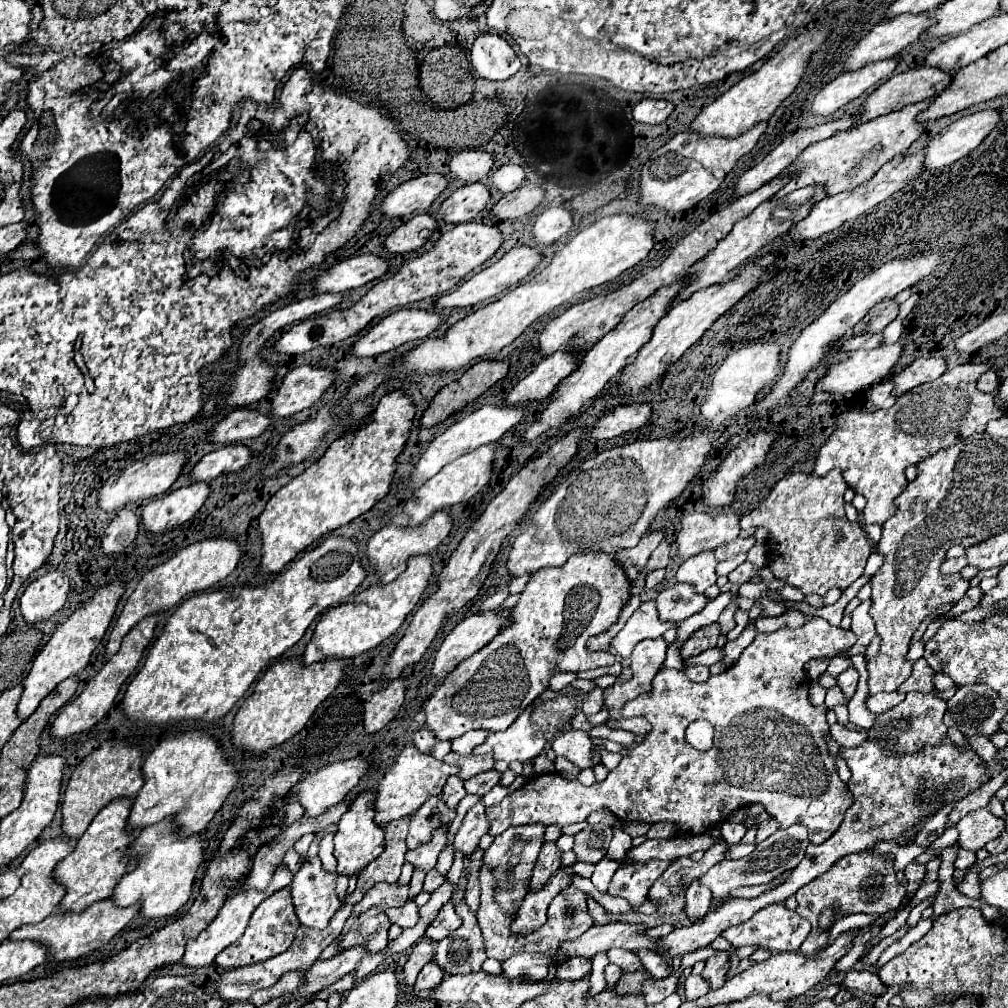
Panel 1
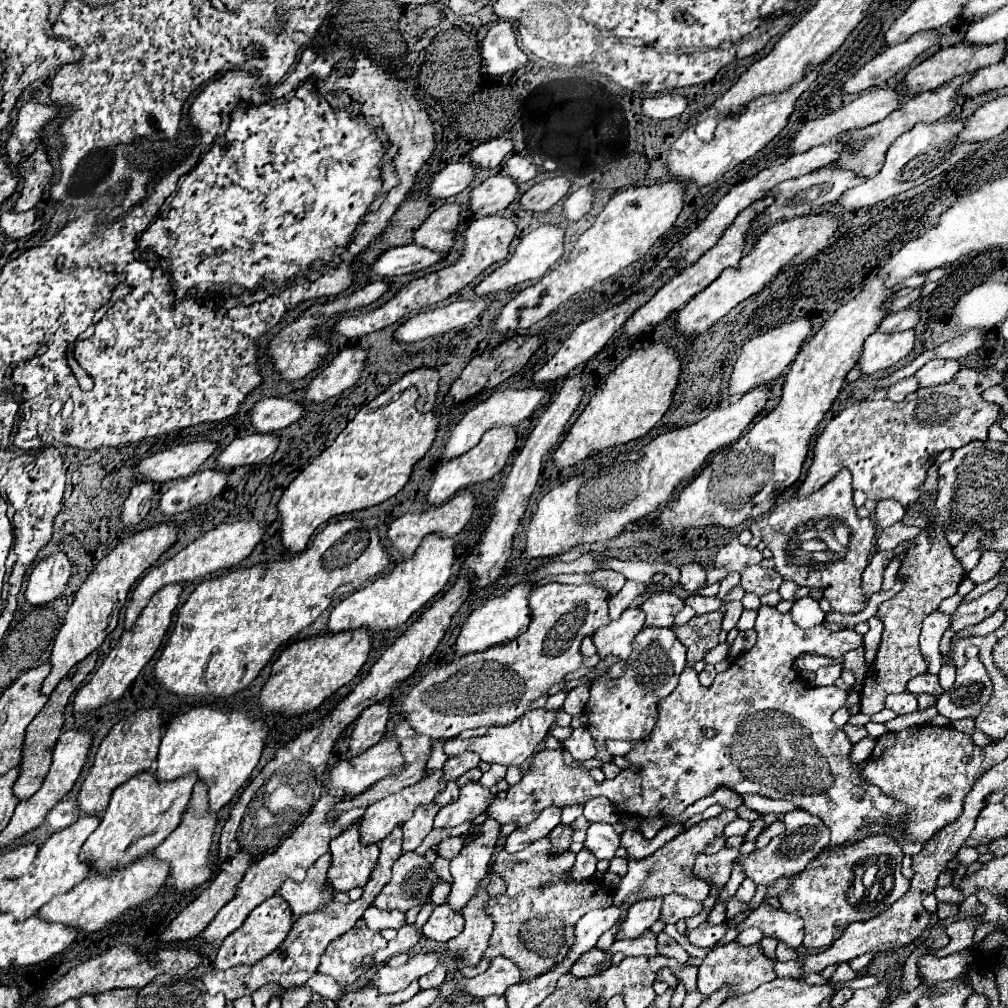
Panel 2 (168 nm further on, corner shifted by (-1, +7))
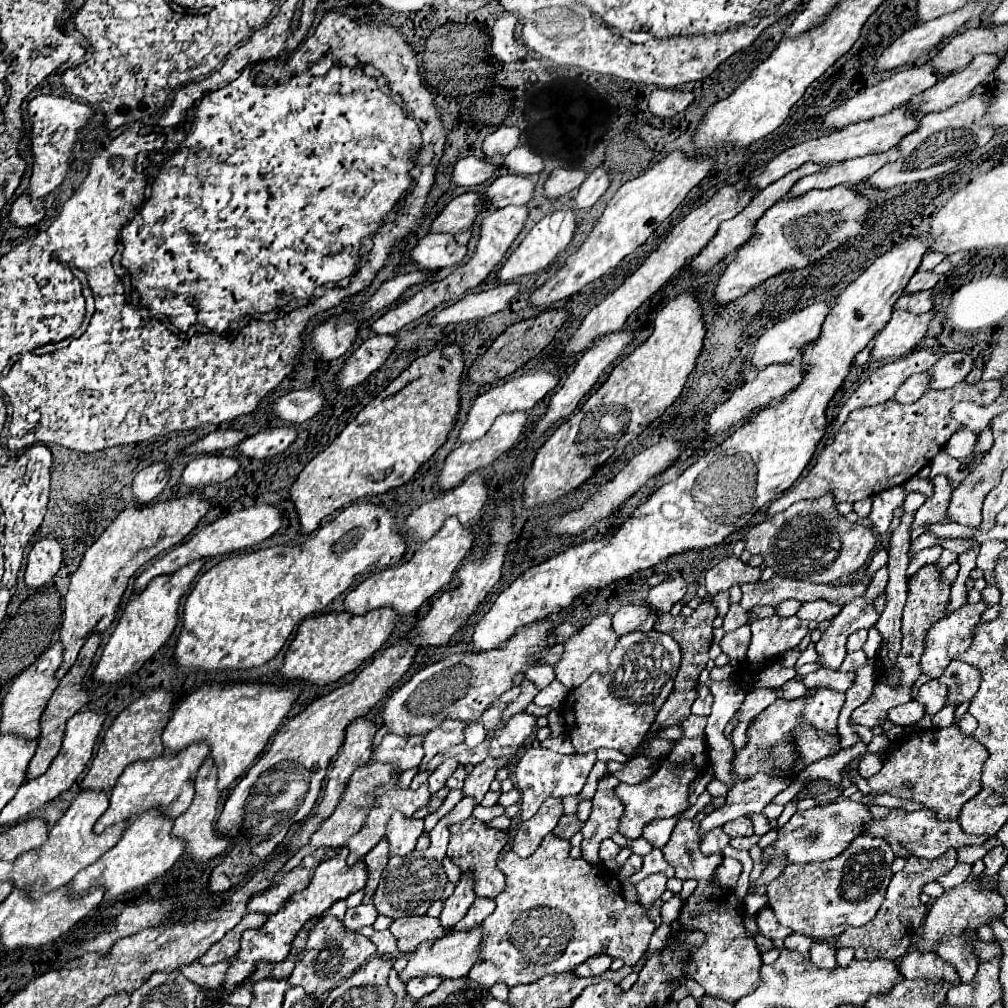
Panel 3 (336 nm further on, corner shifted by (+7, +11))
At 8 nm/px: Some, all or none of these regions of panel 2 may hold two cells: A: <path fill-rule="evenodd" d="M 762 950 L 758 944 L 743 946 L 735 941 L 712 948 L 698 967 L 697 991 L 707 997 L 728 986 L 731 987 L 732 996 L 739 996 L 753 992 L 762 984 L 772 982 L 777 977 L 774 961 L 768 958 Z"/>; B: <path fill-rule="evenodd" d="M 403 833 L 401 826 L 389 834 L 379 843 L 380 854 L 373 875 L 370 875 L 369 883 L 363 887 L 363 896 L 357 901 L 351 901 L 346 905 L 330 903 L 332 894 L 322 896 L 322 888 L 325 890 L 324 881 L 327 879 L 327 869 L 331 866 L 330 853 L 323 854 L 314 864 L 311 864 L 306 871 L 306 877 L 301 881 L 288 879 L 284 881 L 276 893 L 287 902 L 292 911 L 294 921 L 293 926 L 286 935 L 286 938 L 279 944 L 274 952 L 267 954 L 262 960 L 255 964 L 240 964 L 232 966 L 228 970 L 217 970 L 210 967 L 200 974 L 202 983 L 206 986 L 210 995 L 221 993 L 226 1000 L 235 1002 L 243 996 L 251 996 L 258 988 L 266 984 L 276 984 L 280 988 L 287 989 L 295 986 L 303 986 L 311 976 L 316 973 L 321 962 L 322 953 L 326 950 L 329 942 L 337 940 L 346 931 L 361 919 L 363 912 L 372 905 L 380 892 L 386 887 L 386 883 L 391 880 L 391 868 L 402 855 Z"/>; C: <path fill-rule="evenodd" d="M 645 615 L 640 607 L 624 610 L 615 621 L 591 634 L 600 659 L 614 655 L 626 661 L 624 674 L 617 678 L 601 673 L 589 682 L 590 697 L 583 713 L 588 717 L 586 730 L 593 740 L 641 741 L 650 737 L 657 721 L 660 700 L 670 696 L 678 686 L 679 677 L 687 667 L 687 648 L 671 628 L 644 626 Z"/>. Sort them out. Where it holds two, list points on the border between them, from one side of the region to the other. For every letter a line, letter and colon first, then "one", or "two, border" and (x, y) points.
A: one
B: two, border (329, 903), (327, 902), (318, 909), (294, 919)
C: two, border (645, 627), (631, 640), (630, 653), (627, 660)

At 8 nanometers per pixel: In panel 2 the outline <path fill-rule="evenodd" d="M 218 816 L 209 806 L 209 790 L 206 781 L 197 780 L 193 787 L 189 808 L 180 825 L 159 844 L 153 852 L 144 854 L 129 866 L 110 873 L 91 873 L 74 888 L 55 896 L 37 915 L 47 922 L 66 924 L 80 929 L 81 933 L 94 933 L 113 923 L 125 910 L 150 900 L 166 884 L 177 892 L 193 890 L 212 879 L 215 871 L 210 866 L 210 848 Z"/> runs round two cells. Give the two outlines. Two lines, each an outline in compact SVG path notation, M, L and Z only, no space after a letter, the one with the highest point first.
M199 779L193 787L189 808L186 809L180 825L153 851L158 860L171 864L168 884L172 885L175 891L193 890L193 888L207 883L214 876L215 871L210 866L208 858L210 858L214 827L217 822L218 816L211 811L209 806L209 790L206 781Z
M153 852L144 854L129 866L110 873L91 873L74 888L55 896L37 915L47 922L66 924L66 927L80 929L81 933L94 933L113 923L125 910L142 905L168 884L171 864L158 860Z

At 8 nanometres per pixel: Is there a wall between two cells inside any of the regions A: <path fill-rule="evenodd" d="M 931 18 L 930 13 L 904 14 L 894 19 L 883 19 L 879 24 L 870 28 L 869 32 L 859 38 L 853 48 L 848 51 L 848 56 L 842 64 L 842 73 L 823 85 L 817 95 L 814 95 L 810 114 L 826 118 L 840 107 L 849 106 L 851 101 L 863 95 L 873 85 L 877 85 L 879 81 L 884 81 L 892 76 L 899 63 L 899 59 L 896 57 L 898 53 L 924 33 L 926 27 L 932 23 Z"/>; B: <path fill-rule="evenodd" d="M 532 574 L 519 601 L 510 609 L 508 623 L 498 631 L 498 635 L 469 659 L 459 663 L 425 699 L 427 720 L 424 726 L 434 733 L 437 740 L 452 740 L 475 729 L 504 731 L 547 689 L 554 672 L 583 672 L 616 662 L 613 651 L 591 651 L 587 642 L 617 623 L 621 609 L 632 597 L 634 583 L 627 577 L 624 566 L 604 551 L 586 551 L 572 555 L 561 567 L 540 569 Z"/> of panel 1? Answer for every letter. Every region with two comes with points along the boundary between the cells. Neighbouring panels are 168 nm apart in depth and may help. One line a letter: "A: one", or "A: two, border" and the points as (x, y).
A: two, border (895, 57), (877, 60), (855, 70), (842, 72)
B: one

